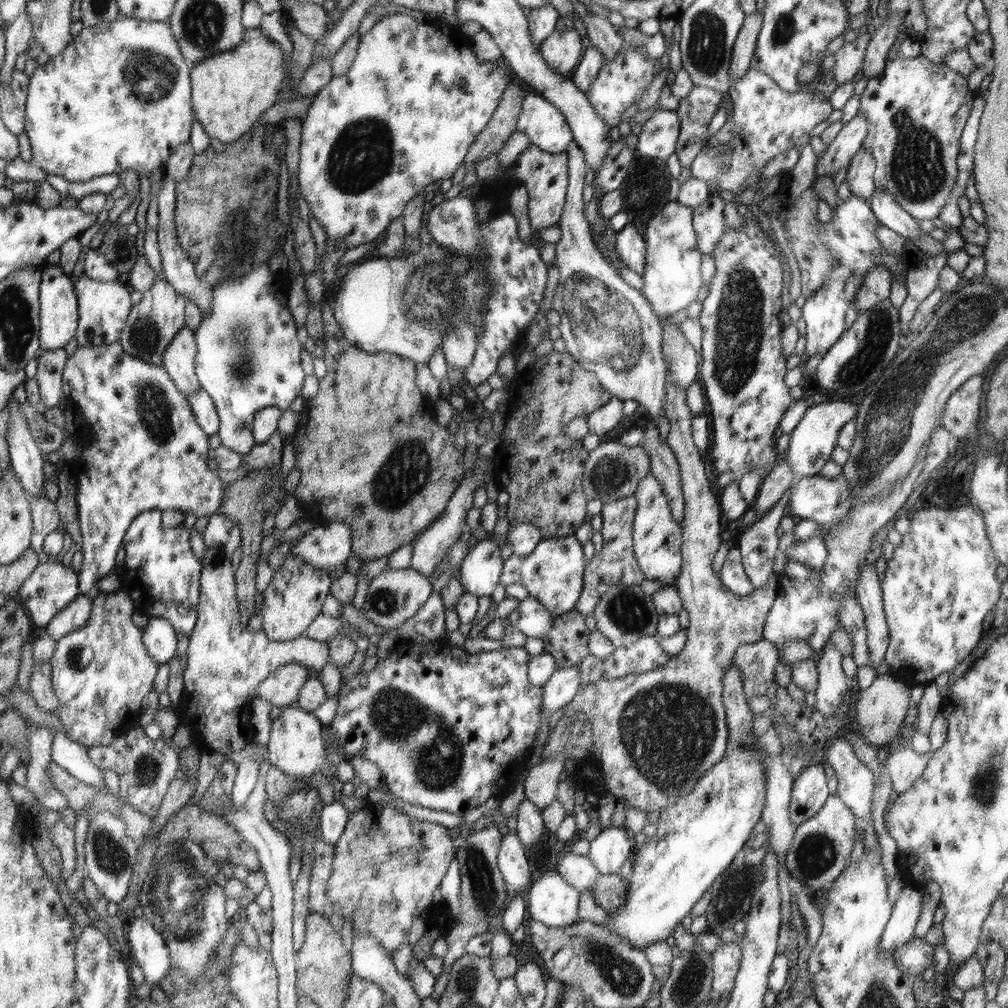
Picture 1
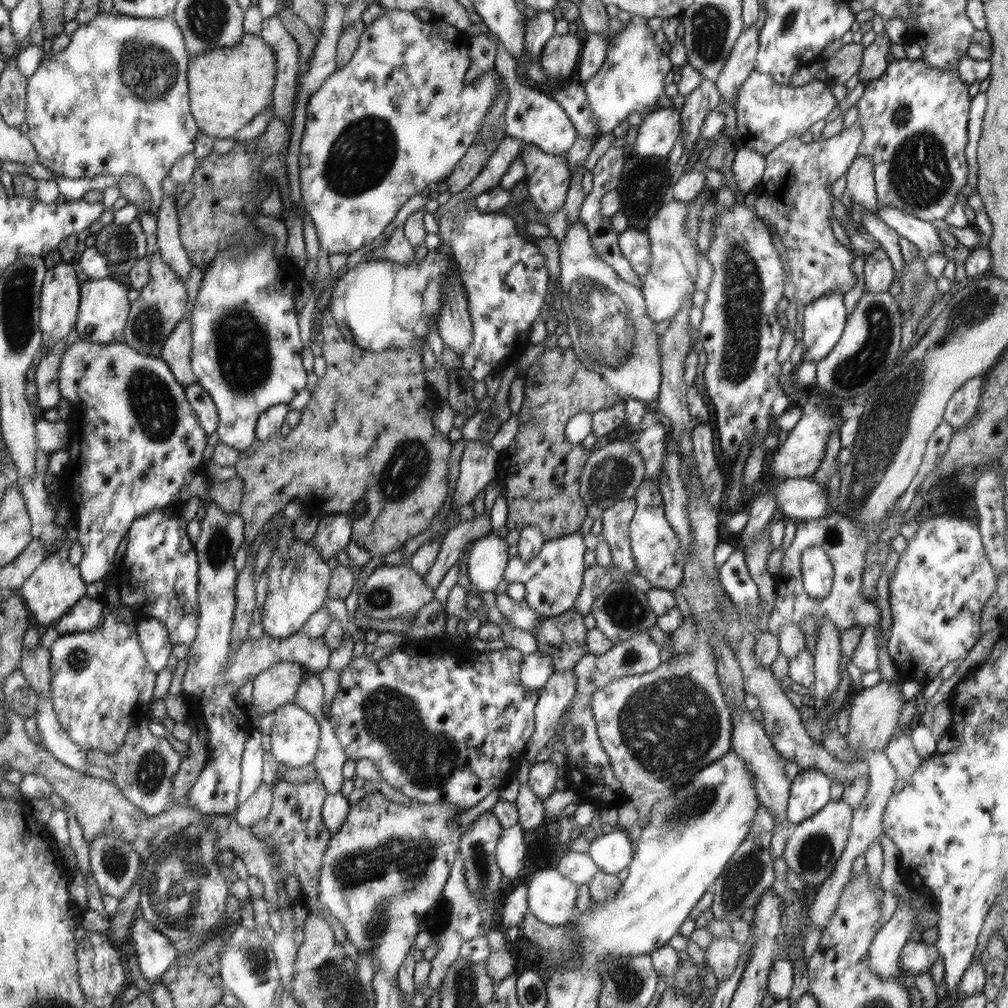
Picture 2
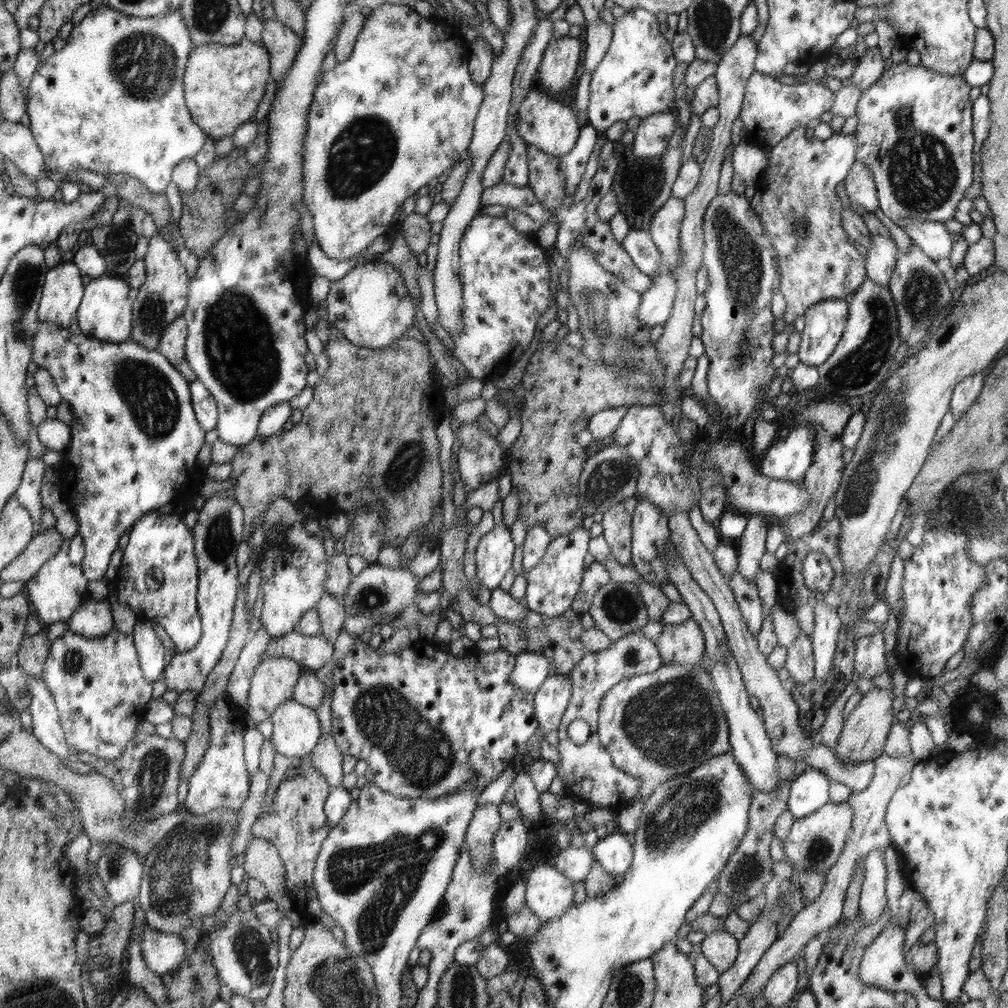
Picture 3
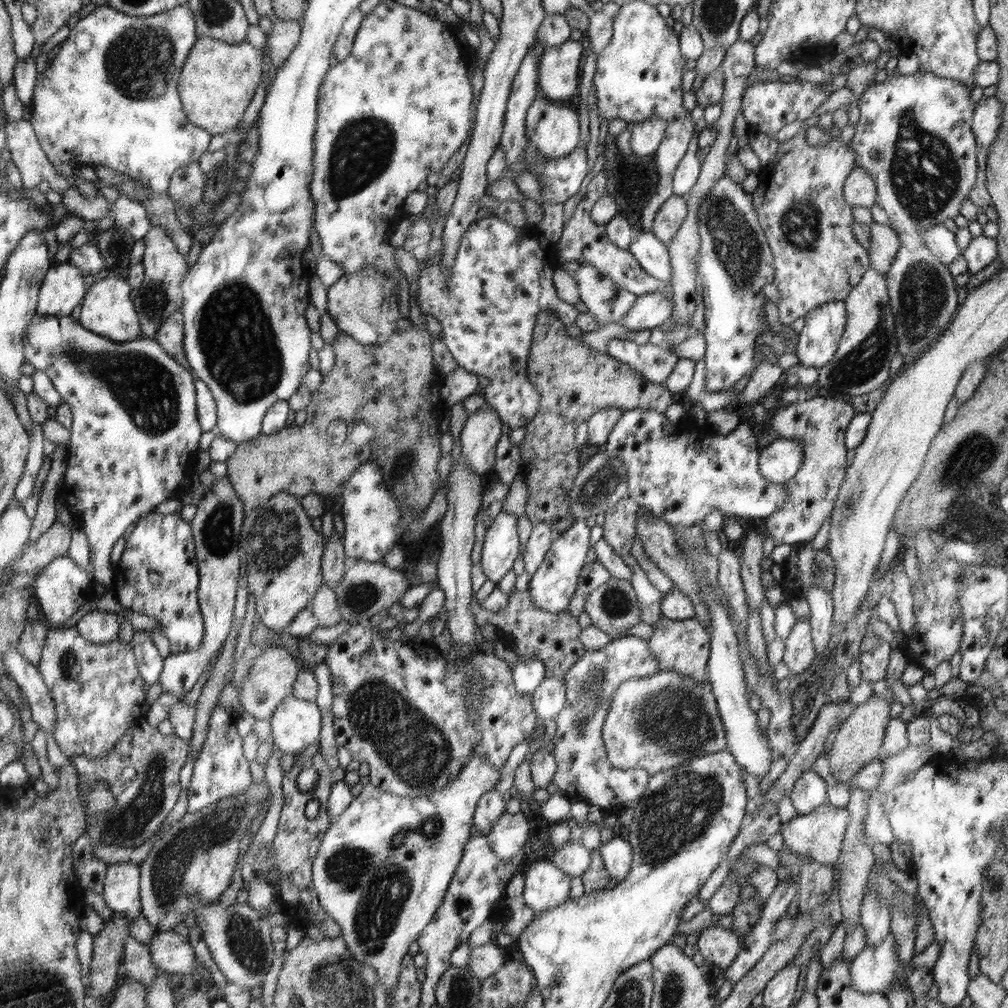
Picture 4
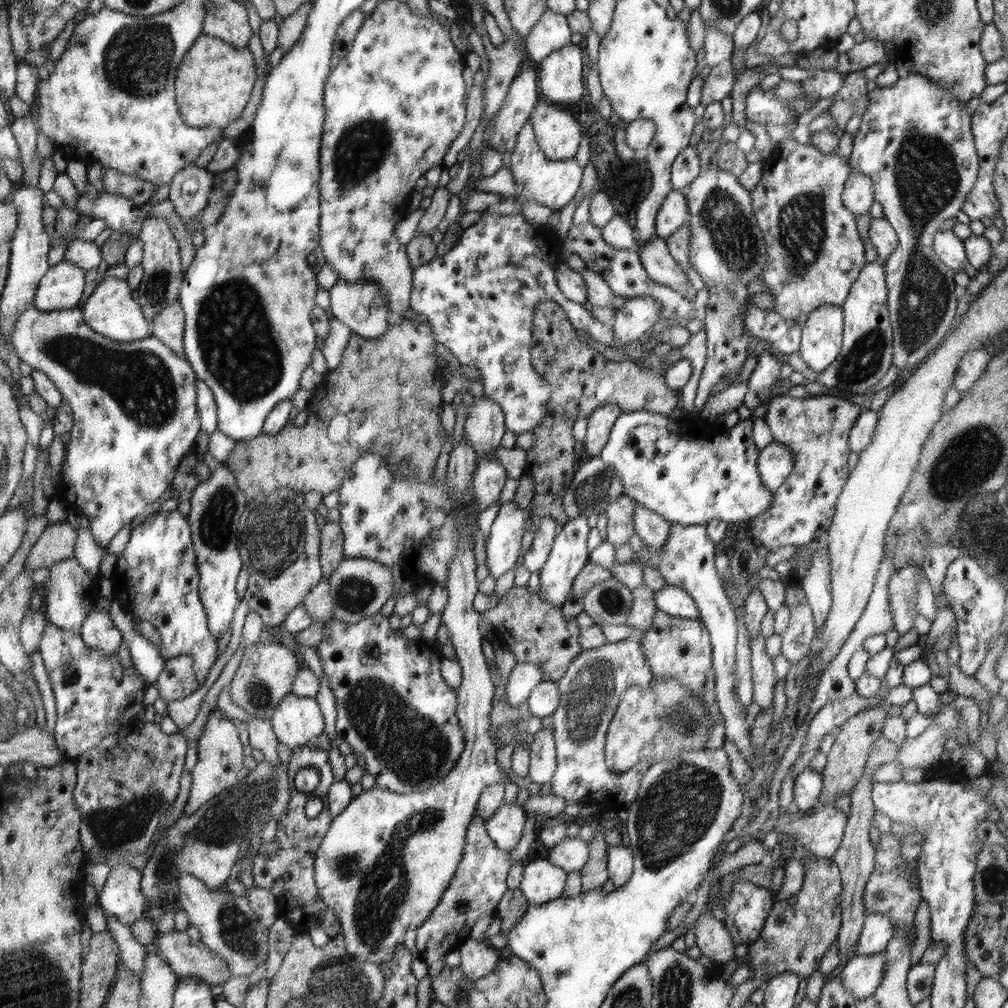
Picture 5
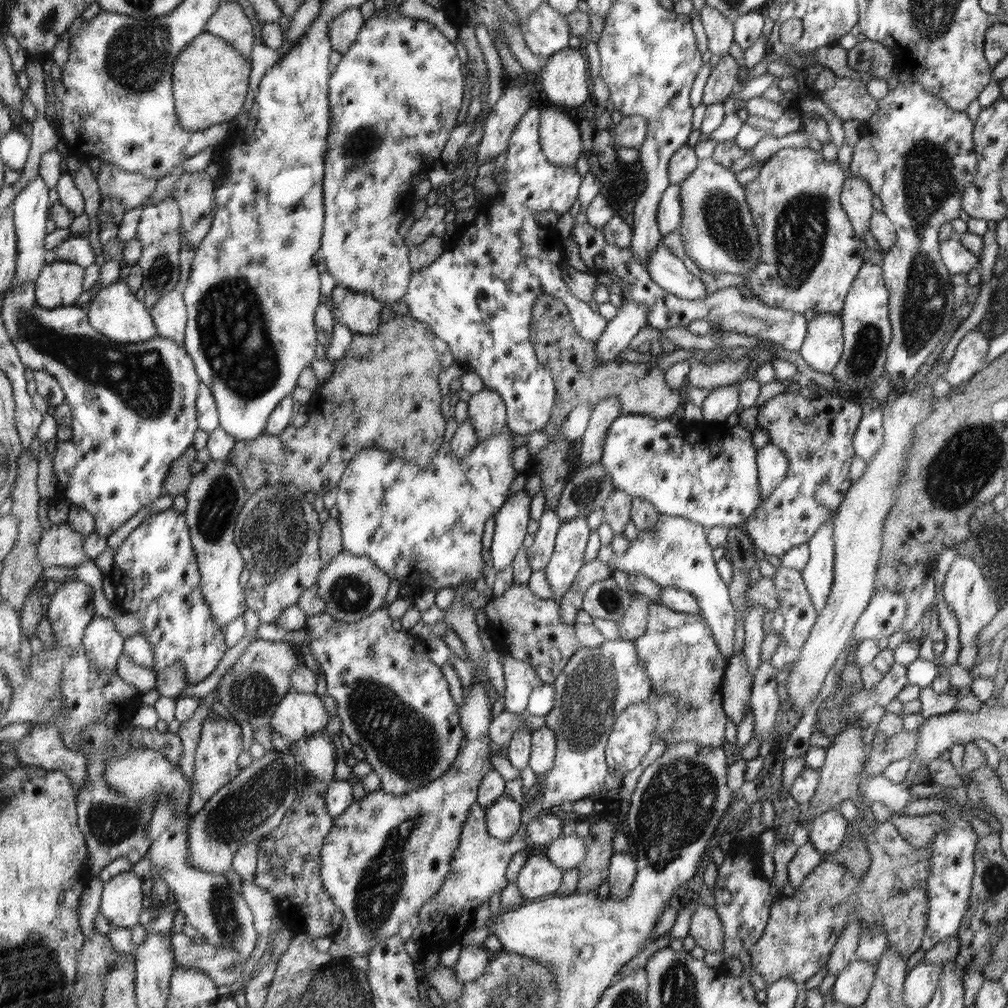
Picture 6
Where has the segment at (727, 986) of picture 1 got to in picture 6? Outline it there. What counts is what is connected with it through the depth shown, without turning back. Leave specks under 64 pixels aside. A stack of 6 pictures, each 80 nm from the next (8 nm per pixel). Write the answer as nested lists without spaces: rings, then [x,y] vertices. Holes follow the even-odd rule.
[[[702,902],[699,903],[689,921],[689,934],[694,938],[695,943],[701,946],[705,952],[723,952],[727,956],[726,952],[724,952],[724,929],[720,917],[714,908],[710,908]]]

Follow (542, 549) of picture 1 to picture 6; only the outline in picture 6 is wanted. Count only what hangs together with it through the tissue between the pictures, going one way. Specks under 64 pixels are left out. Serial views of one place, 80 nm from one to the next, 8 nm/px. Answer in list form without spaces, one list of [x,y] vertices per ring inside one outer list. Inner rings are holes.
[[[580,517],[567,521],[558,530],[553,556],[544,568],[554,600],[560,600],[572,587],[574,580],[585,564],[584,552],[590,537],[587,518]]]

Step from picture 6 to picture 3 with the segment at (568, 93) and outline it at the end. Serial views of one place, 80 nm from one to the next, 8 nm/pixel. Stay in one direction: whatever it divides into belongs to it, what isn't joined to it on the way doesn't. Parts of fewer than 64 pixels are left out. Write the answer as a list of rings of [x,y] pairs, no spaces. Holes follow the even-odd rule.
[[[582,37],[556,38],[548,44],[542,65],[538,68],[538,78],[546,92],[552,96],[563,96],[574,86],[574,78],[580,67],[584,41]]]

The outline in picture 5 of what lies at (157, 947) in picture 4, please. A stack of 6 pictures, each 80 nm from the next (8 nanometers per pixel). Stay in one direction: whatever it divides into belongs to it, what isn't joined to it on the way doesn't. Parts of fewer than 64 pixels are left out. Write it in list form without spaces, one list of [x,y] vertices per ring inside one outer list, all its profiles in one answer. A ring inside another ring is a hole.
[[[175,930],[159,934],[155,942],[177,976],[196,976],[210,985],[222,985],[231,977],[221,956],[207,946],[192,945],[186,932]]]

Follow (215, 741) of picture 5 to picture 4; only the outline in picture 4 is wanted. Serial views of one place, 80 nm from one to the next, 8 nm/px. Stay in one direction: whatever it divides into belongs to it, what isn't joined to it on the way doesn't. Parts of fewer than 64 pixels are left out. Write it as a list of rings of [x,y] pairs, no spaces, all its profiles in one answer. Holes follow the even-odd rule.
[[[216,705],[208,720],[209,729],[197,758],[194,761],[190,786],[187,788],[187,812],[200,812],[203,808],[216,805],[220,800],[244,791],[253,783],[249,769],[250,761],[243,753],[243,738],[236,729],[238,717]]]

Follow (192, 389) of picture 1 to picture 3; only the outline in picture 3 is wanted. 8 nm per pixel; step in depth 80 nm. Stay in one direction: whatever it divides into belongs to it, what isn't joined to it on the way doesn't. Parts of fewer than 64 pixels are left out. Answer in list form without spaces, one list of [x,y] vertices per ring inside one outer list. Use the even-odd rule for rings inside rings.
[[[180,316],[175,323],[163,332],[162,342],[157,350],[162,352],[187,377],[188,381],[193,381],[196,379],[195,371],[191,368],[186,357],[188,331],[187,322],[184,321],[183,316]]]

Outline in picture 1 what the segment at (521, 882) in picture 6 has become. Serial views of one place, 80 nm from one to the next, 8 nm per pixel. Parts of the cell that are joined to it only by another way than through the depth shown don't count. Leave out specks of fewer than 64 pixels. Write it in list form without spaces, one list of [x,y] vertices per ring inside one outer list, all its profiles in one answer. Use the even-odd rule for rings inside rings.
[[[547,871],[534,880],[526,891],[528,917],[550,928],[567,927],[579,920],[579,896],[579,890],[576,890],[572,884],[568,884],[560,873],[557,871]]]

